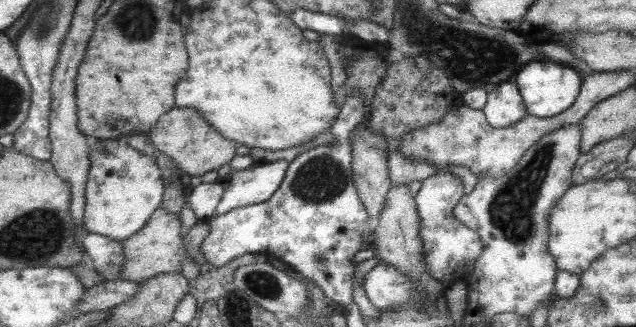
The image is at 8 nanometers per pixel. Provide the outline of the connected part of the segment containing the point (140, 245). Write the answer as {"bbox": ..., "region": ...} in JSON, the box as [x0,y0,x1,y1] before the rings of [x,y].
{"bbox":[120,207,192,283],"region":[[[162,207],[155,210],[150,220],[138,233],[121,241],[125,261],[120,279],[142,283],[157,274],[180,272],[182,259],[192,260],[191,254],[185,249],[185,237],[182,237],[180,228],[182,224],[176,213],[171,213]]]}

